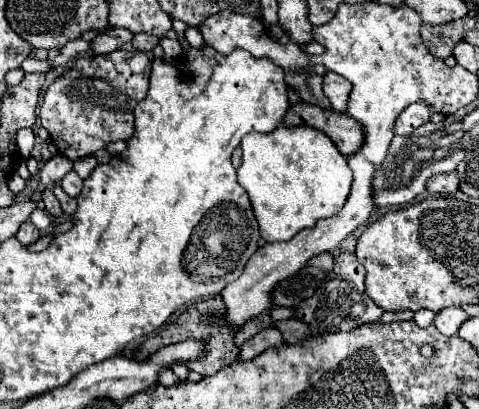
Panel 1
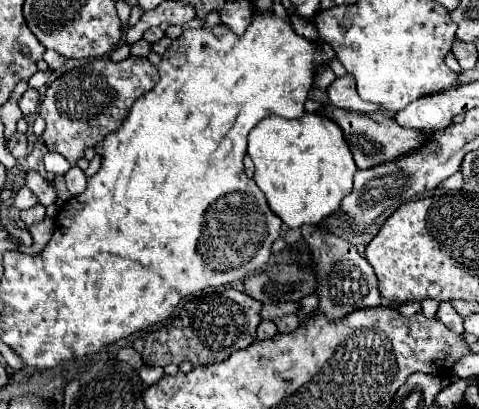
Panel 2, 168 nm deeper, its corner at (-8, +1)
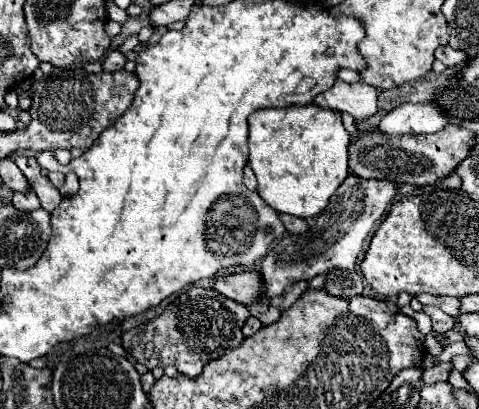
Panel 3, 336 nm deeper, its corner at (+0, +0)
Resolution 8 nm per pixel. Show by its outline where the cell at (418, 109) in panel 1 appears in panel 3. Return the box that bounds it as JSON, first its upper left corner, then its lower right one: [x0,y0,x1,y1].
[378,102,448,136]

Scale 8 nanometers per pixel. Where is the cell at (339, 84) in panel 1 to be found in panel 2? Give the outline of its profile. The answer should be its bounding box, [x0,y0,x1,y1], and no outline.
[328,75,378,113]

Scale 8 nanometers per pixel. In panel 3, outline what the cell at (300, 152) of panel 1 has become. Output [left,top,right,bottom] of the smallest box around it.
[248,106,350,218]

